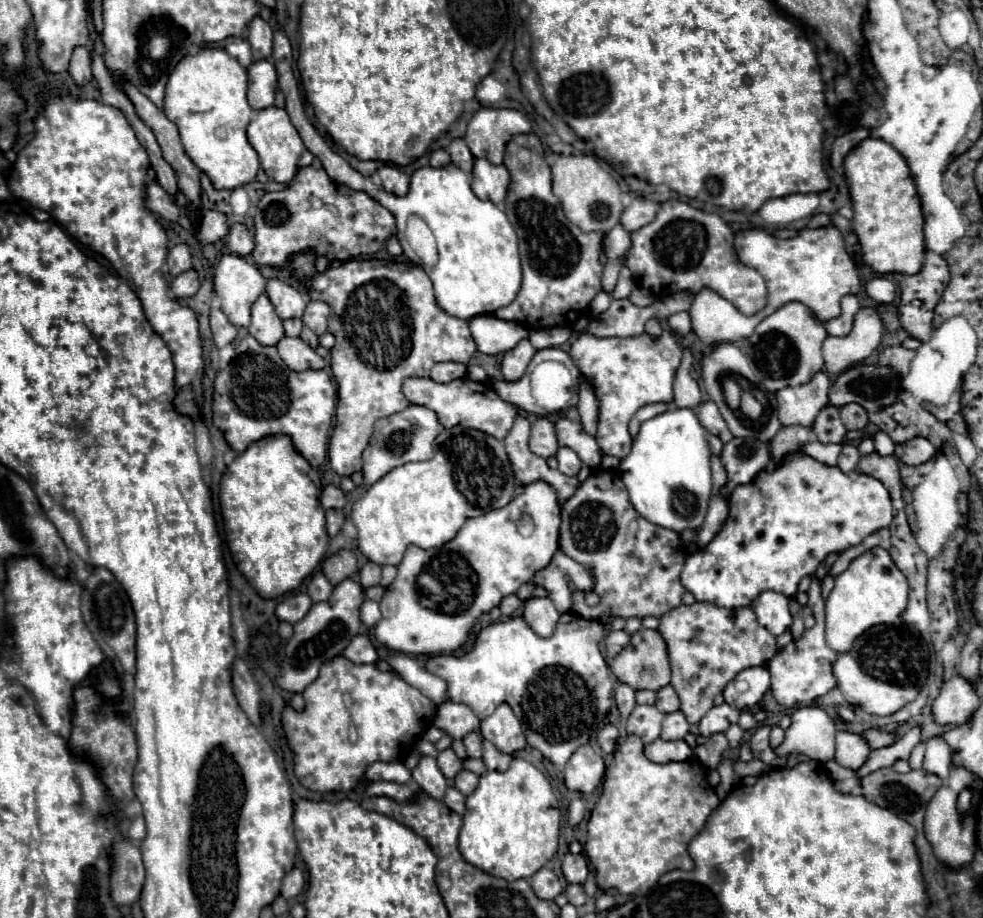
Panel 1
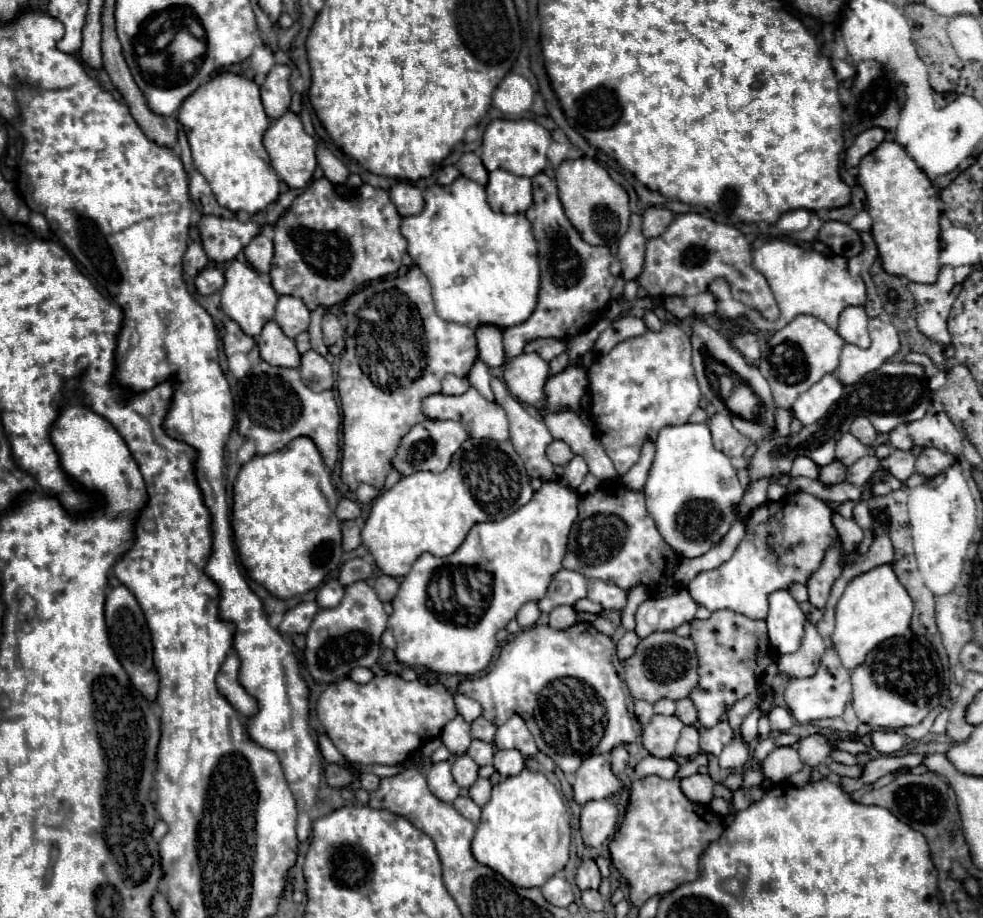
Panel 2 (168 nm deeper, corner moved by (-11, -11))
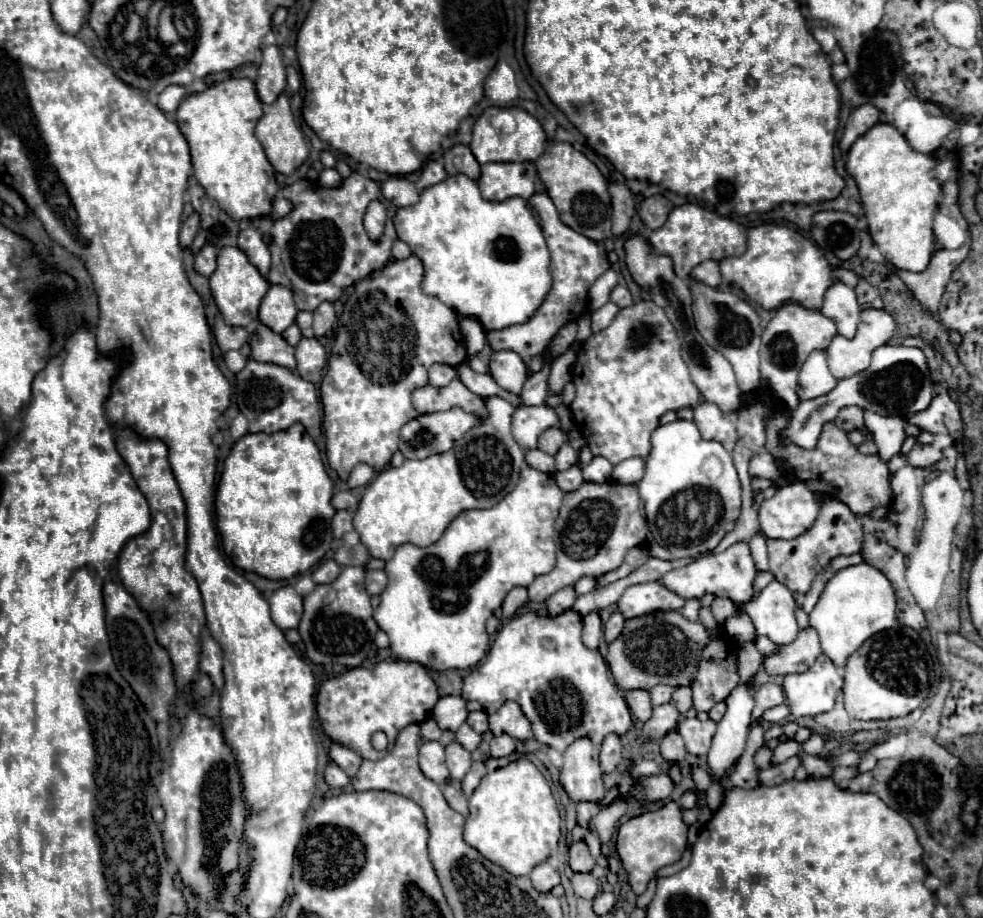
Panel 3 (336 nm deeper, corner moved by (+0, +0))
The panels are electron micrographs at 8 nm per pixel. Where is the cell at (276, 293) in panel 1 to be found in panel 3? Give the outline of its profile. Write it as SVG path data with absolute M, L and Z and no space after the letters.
M269 286L259 306L259 322L281 334L295 322L295 316L297 306L293 302L293 292L283 286Z

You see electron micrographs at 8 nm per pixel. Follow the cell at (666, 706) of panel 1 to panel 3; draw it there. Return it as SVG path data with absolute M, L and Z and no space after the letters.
M681 686L681 688L677 688L677 690L675 690L675 696L673 696L671 702L677 706L677 710L679 710L681 714L689 712L691 706L693 706L693 700L691 700L691 688L689 688L689 686Z

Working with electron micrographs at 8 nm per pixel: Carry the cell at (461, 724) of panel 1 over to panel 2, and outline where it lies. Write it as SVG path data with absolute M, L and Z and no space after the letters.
M478 717L476 721L470 723L472 739L480 739L480 741L486 741L486 743L492 743L494 741L494 733L496 733L496 725L492 725L484 717Z

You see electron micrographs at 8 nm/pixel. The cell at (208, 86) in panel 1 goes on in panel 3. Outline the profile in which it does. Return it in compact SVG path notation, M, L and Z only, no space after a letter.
M229 78L199 94L189 94L177 108L175 120L189 142L193 176L233 220L269 218L279 186L263 146L255 138L255 124L263 114L263 102L249 78Z

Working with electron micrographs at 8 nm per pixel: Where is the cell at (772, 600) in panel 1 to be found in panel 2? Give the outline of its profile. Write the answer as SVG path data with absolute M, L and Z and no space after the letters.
M776 591L770 595L770 611L766 617L768 637L772 647L780 653L794 653L800 647L804 635L806 615L788 591Z

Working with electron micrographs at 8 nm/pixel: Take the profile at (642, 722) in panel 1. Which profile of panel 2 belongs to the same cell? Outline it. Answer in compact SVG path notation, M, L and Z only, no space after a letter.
M654 715L652 721L644 727L642 745L654 757L672 757L682 727L684 723L678 717Z

